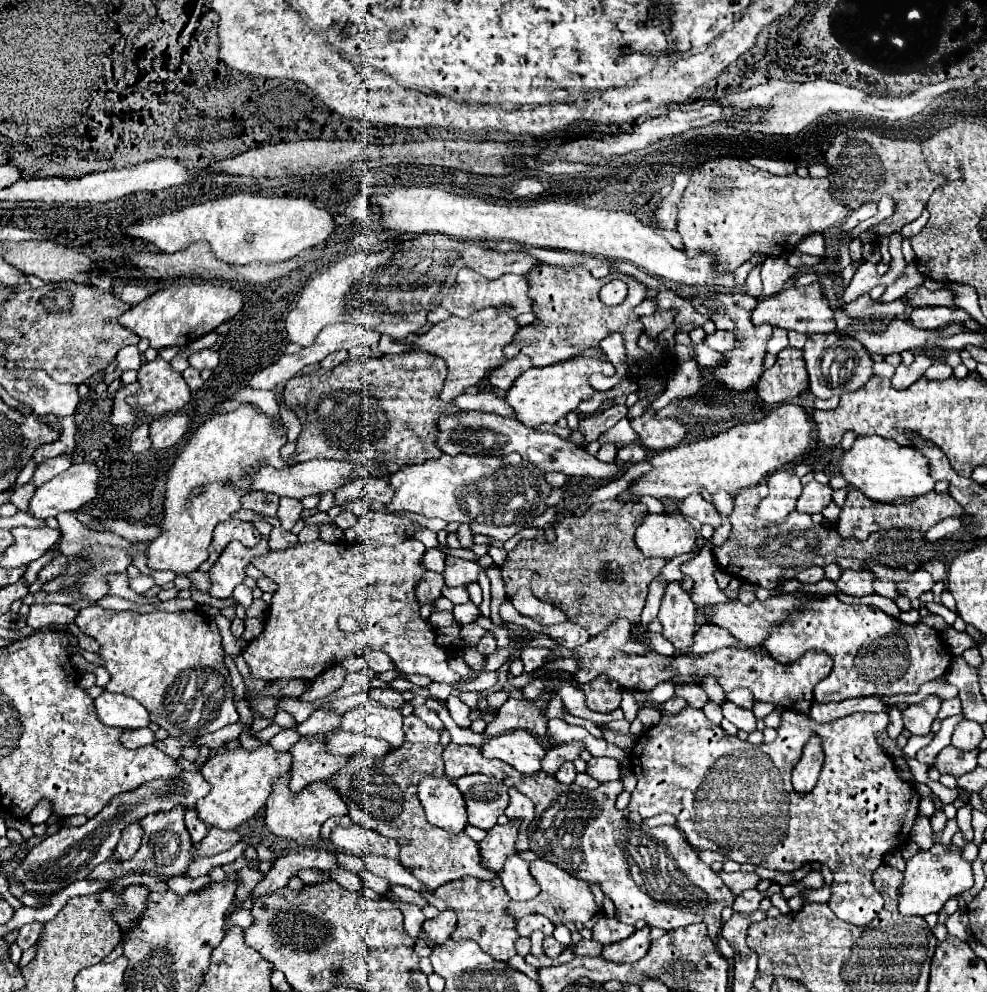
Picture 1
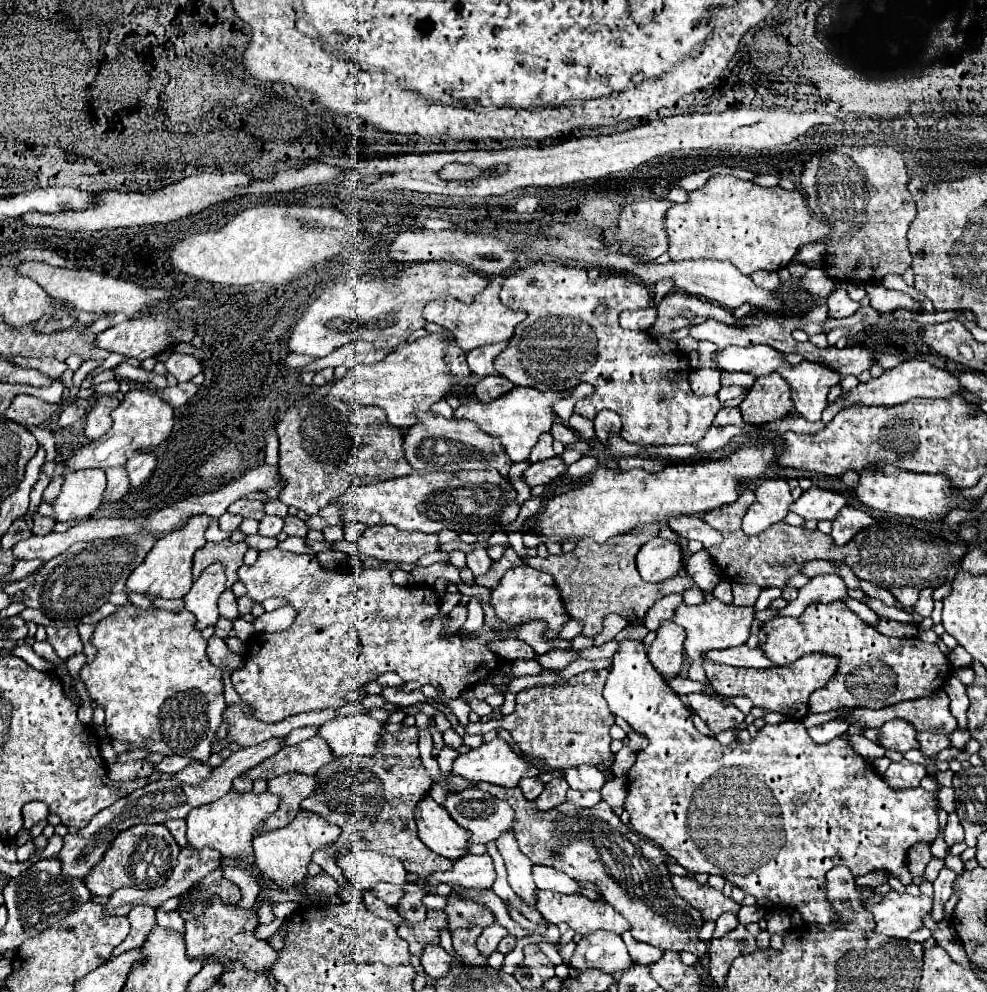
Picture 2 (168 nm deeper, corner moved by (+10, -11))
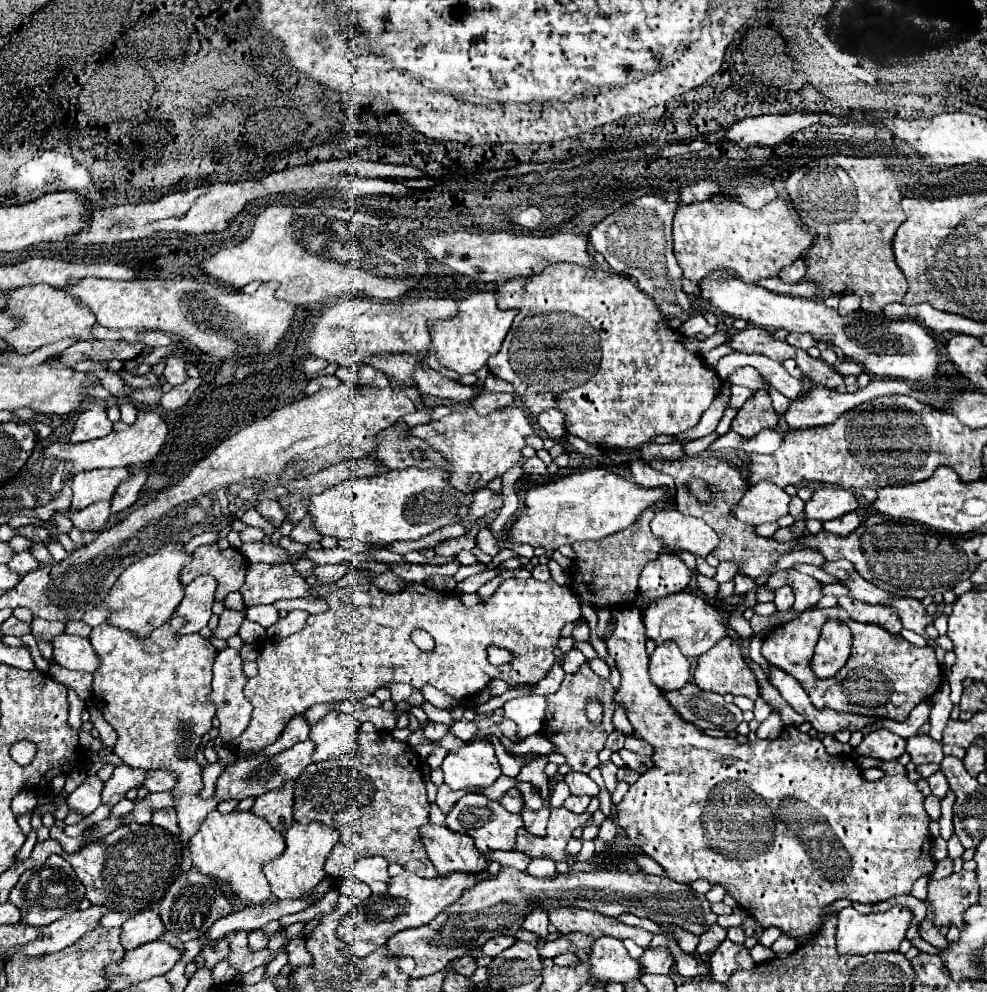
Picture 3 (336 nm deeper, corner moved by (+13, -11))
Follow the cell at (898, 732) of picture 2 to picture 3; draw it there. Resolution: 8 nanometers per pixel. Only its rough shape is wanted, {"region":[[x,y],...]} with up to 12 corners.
{"region":[[875,729],[863,737],[857,755],[883,761],[905,753],[905,739],[889,729]]}

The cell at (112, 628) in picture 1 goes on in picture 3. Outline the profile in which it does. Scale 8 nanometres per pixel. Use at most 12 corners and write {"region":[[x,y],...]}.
{"region":[[173,615],[91,629],[93,701],[131,767],[169,769],[187,845],[217,649]]}

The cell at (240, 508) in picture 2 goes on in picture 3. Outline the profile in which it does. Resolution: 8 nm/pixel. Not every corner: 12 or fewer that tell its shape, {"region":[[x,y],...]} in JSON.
{"region":[[257,509],[241,517],[241,521],[251,527],[261,527],[265,535],[275,531],[269,521],[265,521]]}

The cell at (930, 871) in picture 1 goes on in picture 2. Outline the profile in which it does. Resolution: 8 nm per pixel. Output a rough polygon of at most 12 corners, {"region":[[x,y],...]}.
{"region":[[890,891],[864,907],[874,931],[906,939],[932,911],[926,895]]}

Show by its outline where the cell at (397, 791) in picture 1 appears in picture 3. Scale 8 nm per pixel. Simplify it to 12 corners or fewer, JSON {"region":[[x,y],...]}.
{"region":[[389,731],[311,763],[295,821],[341,833],[325,873],[381,855],[437,877],[421,757]]}

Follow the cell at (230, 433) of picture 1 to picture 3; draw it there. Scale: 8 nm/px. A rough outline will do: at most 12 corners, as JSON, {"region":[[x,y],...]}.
{"region":[[181,541],[121,573],[103,603],[111,625],[145,637],[183,599]]}

